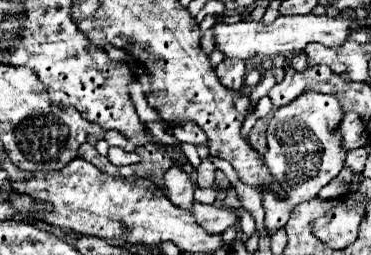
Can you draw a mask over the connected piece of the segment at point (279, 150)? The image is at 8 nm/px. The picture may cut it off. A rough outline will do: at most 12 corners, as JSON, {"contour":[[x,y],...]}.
{"contour":[[305,91],[275,111],[261,191],[269,237],[343,169],[343,111]]}

